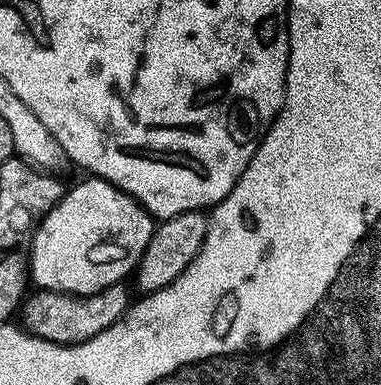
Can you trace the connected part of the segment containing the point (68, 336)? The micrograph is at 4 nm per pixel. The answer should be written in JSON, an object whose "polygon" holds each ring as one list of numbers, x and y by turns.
{"polygon":[[120,283,88,297,77,297,74,293,36,292,36,297,32,296,22,306,21,318,23,317,24,321,22,324,26,332,46,341,52,341,54,345,89,343,89,339,97,339,101,331,109,331,109,327,117,324,131,310,133,296,131,297,127,287,126,284]]}

